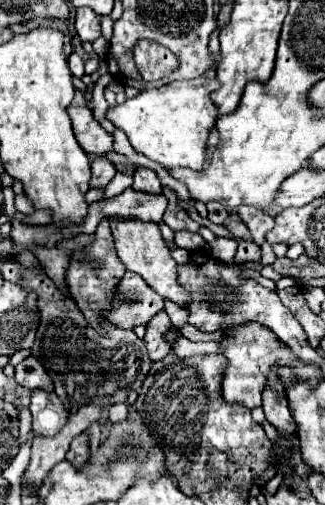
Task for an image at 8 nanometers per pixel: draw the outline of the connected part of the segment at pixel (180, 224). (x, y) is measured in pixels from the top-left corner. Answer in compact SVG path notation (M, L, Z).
M167 186L163 188L163 194L165 194L167 200L169 200L167 214L163 216L163 222L165 222L167 226L171 226L173 230L191 230L191 232L197 232L197 230L199 230L199 224L193 222L193 220L189 218L189 214L179 206L177 194L175 194L171 188L167 188Z

